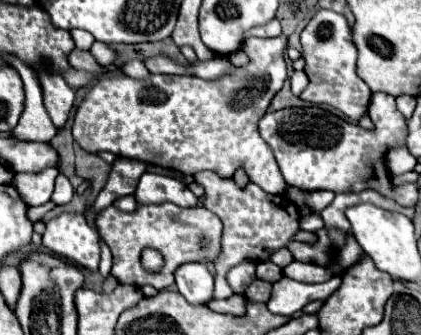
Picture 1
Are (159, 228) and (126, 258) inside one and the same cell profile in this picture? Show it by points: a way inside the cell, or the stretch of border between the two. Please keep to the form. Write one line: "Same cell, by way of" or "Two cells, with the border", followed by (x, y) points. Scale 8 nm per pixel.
Same cell, by way of (137, 249)

